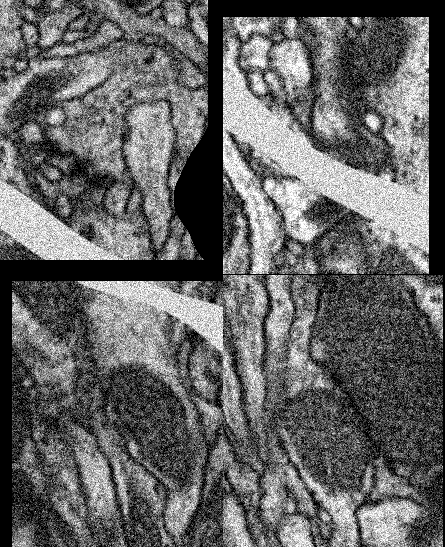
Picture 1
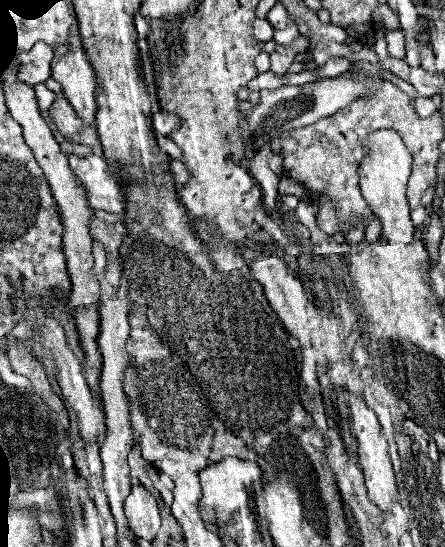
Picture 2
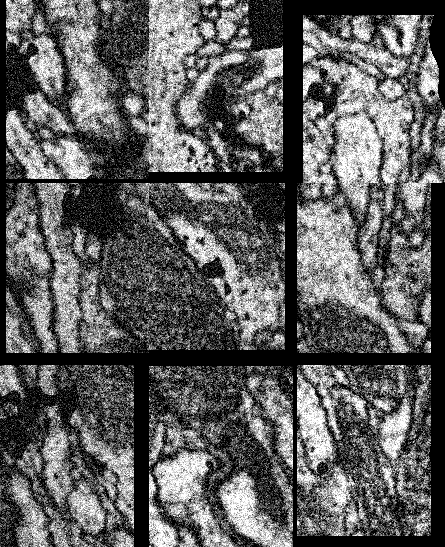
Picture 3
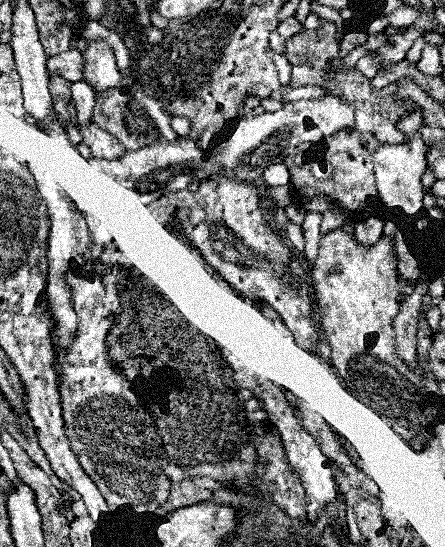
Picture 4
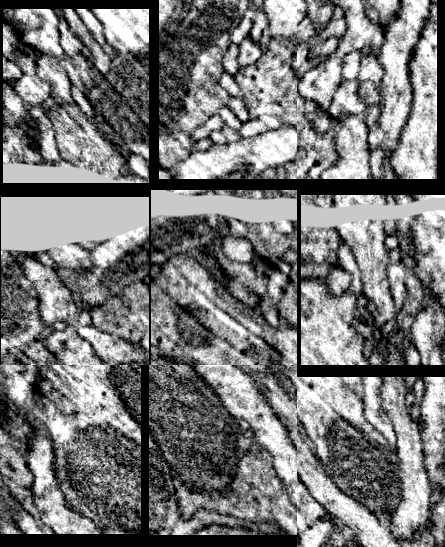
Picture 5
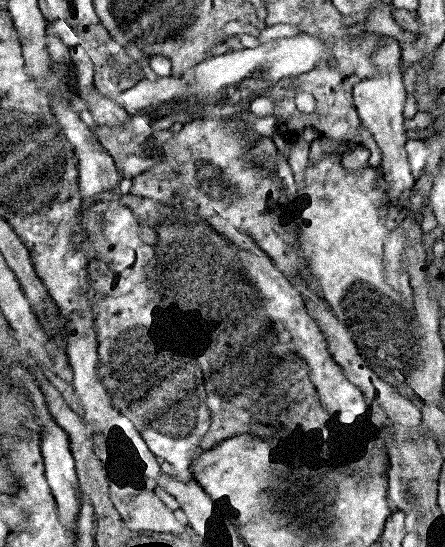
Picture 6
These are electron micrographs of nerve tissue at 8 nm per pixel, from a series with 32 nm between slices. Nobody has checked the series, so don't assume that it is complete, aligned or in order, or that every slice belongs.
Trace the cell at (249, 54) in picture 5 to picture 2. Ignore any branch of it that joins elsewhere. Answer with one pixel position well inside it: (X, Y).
(264, 33)

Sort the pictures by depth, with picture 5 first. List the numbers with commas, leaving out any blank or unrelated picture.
5, 6, 4, 1, 3, 2

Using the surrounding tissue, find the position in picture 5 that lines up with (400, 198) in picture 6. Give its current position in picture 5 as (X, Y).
(384, 331)

